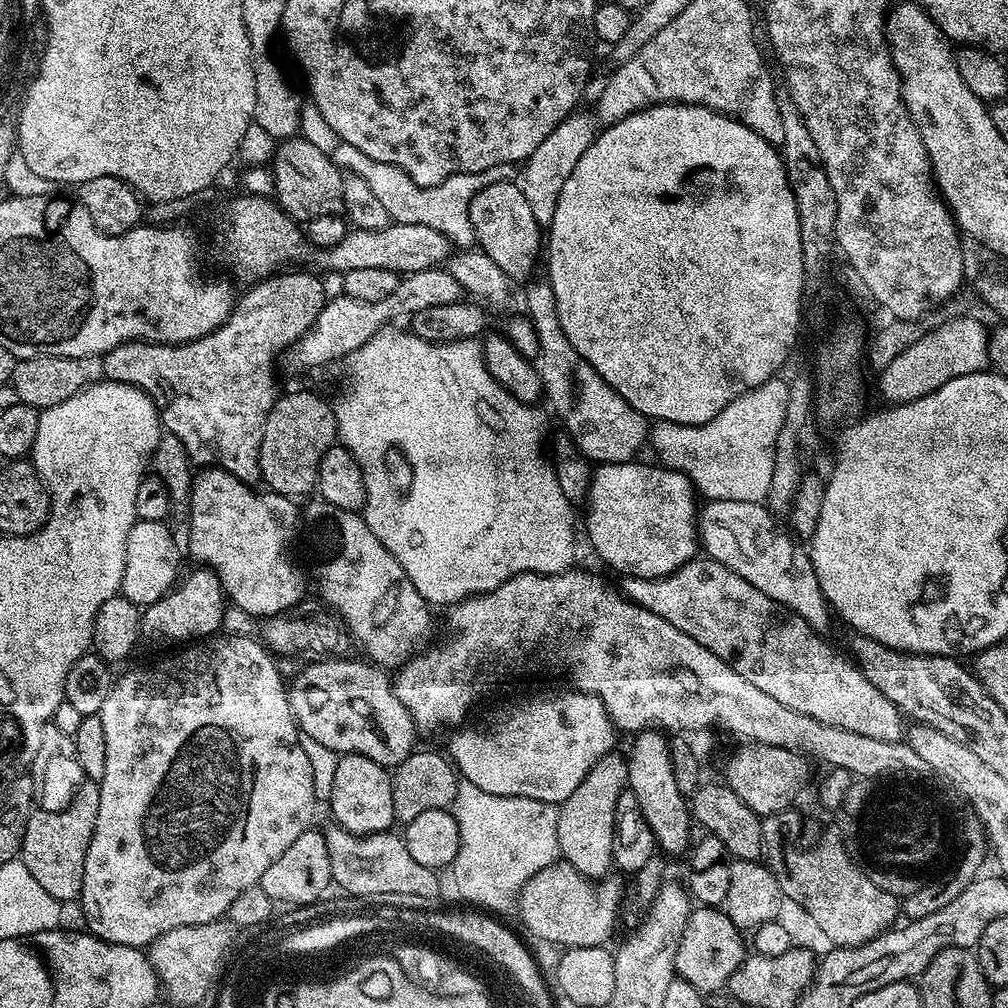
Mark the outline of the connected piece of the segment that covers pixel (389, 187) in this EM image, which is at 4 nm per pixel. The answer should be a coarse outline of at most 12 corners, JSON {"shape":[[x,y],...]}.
{"shape":[[341,141],[330,155],[364,178],[393,223],[430,226],[475,245],[475,194],[512,180],[513,165],[420,188],[400,167]]}

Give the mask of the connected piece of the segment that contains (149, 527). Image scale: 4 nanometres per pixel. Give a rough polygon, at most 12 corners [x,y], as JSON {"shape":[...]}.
{"shape":[[137,519],[120,592],[147,606],[172,591],[180,552],[169,525]]}

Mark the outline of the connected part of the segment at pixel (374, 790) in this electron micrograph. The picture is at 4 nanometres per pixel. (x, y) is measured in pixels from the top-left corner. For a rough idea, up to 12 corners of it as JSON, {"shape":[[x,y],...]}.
{"shape":[[369,756],[336,761],[330,801],[359,836],[397,823],[393,777]]}

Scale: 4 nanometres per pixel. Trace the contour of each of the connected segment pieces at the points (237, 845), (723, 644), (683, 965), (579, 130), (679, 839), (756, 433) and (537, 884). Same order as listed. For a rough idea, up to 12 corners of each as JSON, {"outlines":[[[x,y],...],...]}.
{"outlines":[[[213,635],[117,675],[78,905],[221,919],[318,807],[286,680]],[[694,558],[627,600],[826,726],[899,740],[901,712],[802,617]],[[720,908],[691,909],[675,975],[727,989],[746,940]],[[576,110],[523,161],[518,183],[546,230],[558,194],[598,135]],[[635,733],[627,787],[657,849],[683,857],[689,801],[674,782],[669,737]],[[789,381],[705,424],[655,421],[650,448],[705,501],[764,502]],[[563,860],[517,897],[527,935],[605,945],[626,894]]]}

